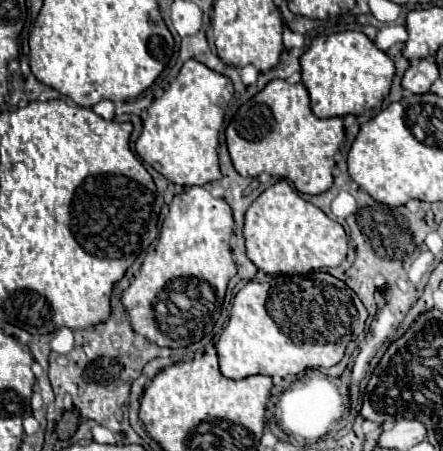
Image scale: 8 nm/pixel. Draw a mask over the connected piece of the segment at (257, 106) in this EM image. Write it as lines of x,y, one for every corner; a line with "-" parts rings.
273,79
261,93
241,105
227,125
225,135
239,175
257,177
269,173
277,179
289,179
305,195
319,195
333,185
333,157
345,139
341,117
315,117
305,85
291,85
283,79

